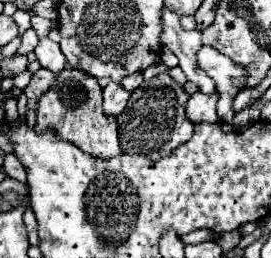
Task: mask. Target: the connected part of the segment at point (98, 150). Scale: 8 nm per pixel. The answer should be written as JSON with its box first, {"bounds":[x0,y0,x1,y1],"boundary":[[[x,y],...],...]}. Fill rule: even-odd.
{"bounds":[36,68,120,158],"boundary":[[[64,68],[60,74],[56,74],[56,80],[50,86],[50,90],[40,98],[40,104],[36,110],[36,130],[42,132],[46,128],[52,128],[60,138],[76,144],[78,148],[84,148],[84,152],[92,156],[110,158],[120,154],[118,124],[116,124],[116,118],[104,114],[100,94],[102,94],[102,88],[94,78],[88,78],[88,74],[84,74],[82,70]],[[52,90],[68,90],[68,92],[52,106]]]}

